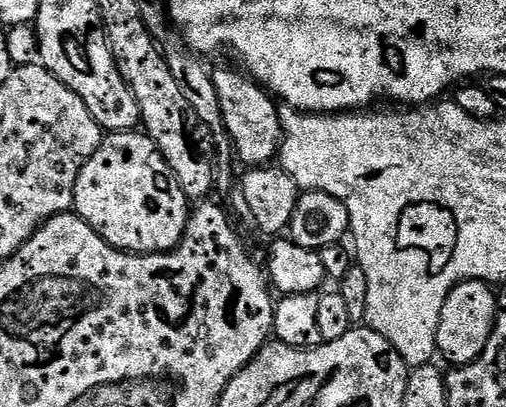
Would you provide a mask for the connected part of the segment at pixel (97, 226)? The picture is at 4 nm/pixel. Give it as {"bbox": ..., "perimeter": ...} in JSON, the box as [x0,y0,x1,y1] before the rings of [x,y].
{"bbox":[74,132,188,253],"perimeter":[[[145,132],[112,133],[102,138],[102,146],[84,163],[74,188],[74,208],[96,235],[124,253],[167,253],[178,248],[186,236],[188,202],[180,183],[172,175],[168,163],[160,155],[156,143]]]}

